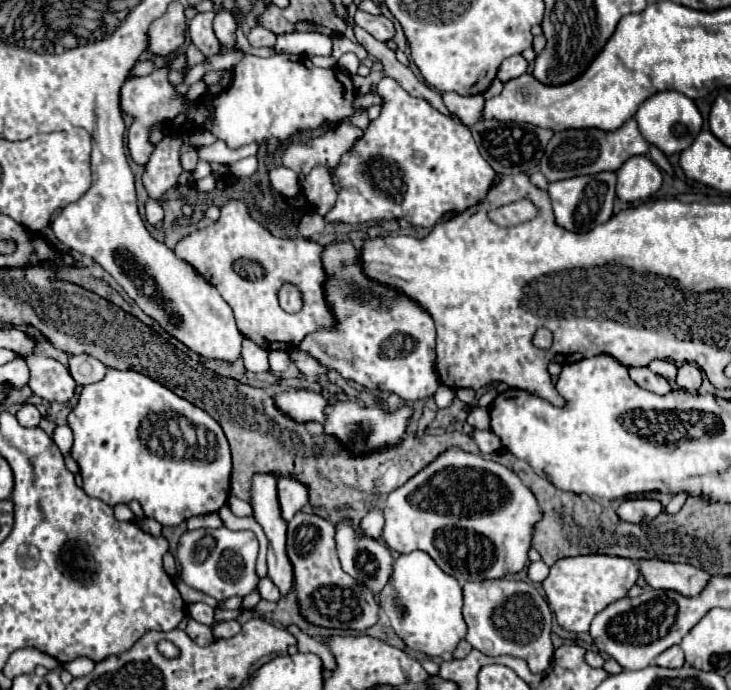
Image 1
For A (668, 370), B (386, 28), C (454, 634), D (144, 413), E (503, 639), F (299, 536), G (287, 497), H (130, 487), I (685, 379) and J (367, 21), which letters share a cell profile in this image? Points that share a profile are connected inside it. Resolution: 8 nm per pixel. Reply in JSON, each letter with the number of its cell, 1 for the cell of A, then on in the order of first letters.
{"A":1,"B":2,"C":3,"D":4,"E":5,"F":6,"G":7,"H":4,"I":8,"J":2}

